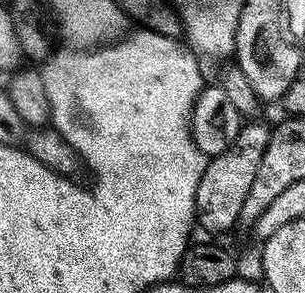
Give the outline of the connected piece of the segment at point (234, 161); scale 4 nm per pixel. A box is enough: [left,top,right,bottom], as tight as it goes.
[194,120,271,236]

